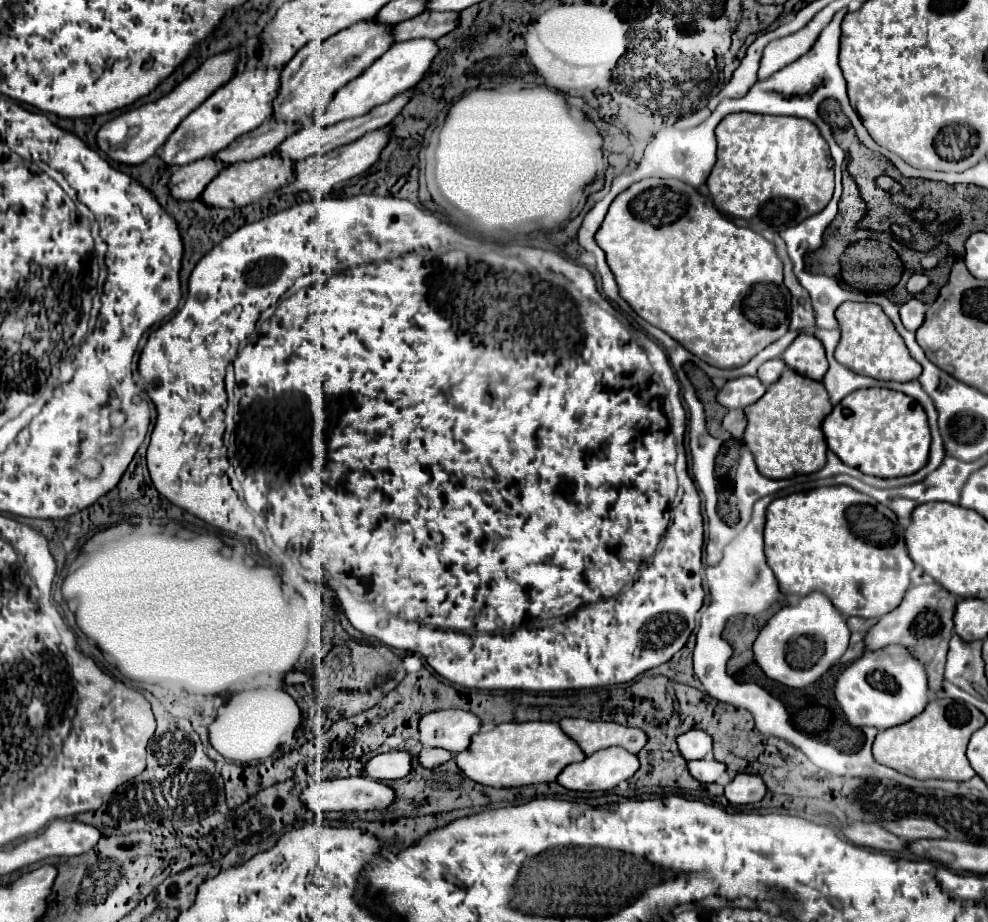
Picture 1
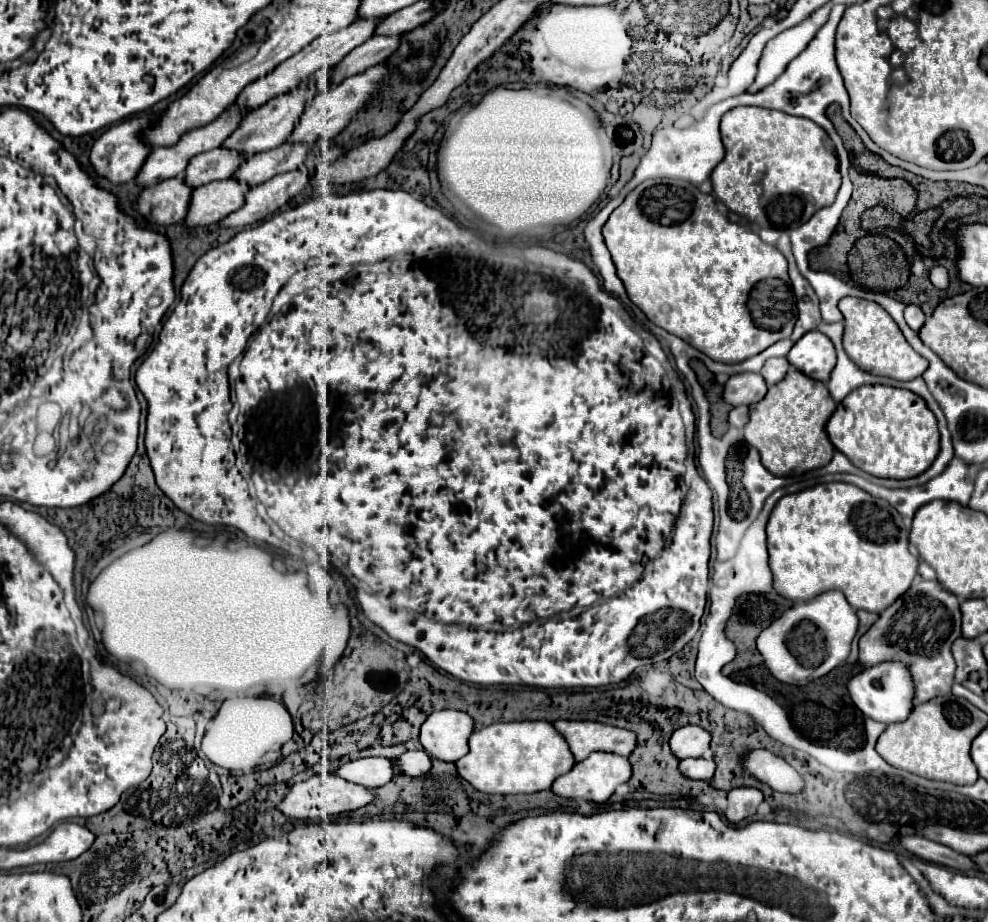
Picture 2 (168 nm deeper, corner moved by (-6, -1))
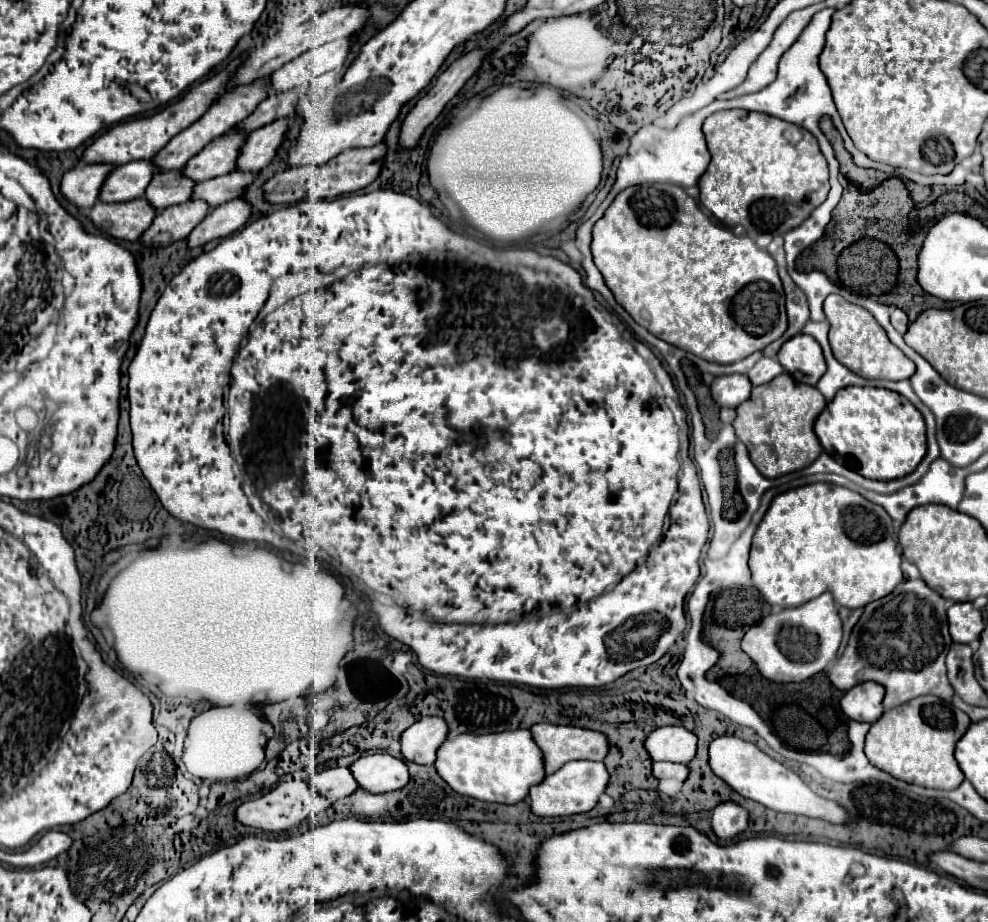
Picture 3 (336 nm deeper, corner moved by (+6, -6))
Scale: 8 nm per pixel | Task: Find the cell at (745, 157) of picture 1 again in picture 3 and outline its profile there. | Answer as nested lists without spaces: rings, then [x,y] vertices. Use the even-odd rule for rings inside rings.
[[[726,110],[708,116],[702,130],[712,160],[708,170],[698,180],[700,202],[726,226],[742,226],[748,236],[756,232],[770,232],[774,236],[786,234],[788,230],[800,226],[812,214],[812,210],[826,200],[830,190],[828,164],[816,138],[806,128],[798,128],[796,124],[788,124],[760,112]]]

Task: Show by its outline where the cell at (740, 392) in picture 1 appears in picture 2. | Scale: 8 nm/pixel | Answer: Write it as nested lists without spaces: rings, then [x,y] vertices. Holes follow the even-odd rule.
[[[740,373],[732,375],[724,385],[724,401],[732,407],[738,405],[752,405],[764,399],[768,387],[758,373]]]

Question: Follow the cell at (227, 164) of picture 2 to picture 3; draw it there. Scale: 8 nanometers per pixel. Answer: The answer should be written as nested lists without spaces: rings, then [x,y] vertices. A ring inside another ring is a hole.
[[[180,170],[174,172],[164,172],[152,178],[152,182],[148,184],[144,198],[156,208],[156,210],[164,210],[168,206],[174,204],[182,204],[186,200],[190,200],[194,182],[184,178],[182,174],[178,174]]]

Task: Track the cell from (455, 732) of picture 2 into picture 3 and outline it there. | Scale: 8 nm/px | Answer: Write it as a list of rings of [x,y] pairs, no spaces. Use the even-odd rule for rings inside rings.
[[[428,716],[412,724],[400,738],[402,754],[416,764],[434,764],[440,744],[446,740],[448,726],[438,716]]]

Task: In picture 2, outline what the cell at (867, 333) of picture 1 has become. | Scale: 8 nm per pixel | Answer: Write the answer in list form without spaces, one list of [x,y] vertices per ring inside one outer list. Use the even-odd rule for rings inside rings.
[[[846,297],[840,301],[840,311],[844,315],[844,351],[862,371],[896,381],[910,381],[928,369],[928,361],[908,345],[896,321],[878,303]]]

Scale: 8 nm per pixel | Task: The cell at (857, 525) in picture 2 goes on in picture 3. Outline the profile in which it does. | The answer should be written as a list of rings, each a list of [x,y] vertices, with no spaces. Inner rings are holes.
[[[816,482],[778,494],[772,500],[754,534],[748,566],[752,570],[752,584],[768,604],[790,608],[830,592],[838,606],[862,608],[890,594],[890,590],[904,580],[900,562],[902,558],[896,550],[896,540],[892,538],[892,518],[886,514],[886,510],[882,510],[882,506],[848,488]]]

